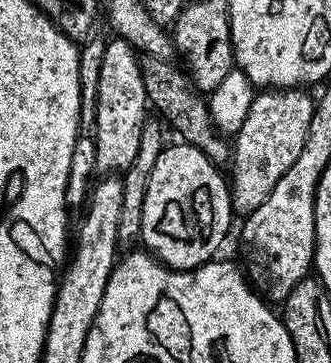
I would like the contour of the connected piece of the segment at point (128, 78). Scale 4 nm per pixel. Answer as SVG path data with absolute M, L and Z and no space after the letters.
M108 38L105 42L105 54L101 56L101 73L97 80L93 167L103 171L99 173L122 173L129 165L133 165L137 145L141 145L141 129L148 118L149 104L145 81L141 81L139 55L124 39Z

